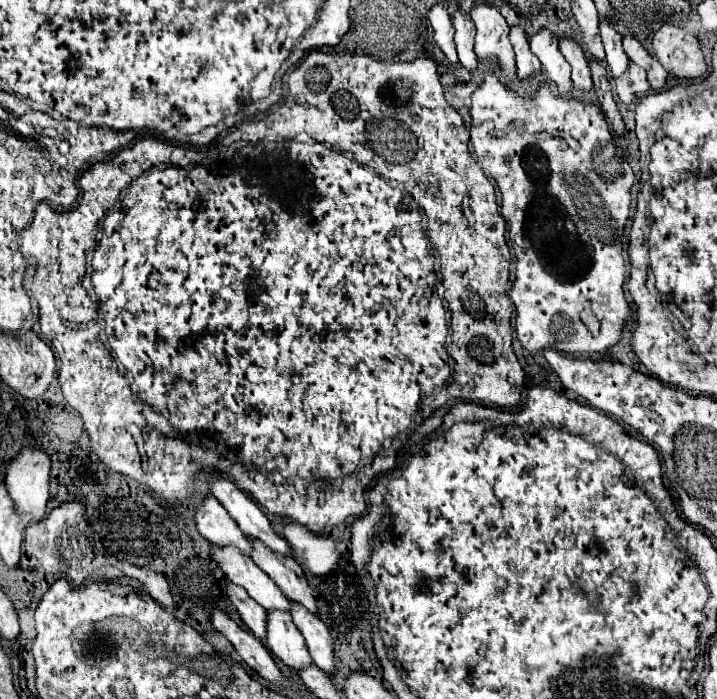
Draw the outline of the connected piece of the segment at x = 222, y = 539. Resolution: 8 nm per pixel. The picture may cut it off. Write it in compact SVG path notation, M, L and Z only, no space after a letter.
M205 497L201 507L195 513L197 519L197 529L199 533L213 545L233 545L237 547L243 555L251 557L253 553L253 543L247 539L247 535L239 529L239 525L229 517L227 509L215 499L215 497Z

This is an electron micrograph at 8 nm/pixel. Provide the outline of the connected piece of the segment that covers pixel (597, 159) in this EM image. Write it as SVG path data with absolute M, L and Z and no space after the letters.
M485 73L483 77L483 85L473 93L471 97L471 143L475 147L477 153L477 161L481 165L481 169L485 173L489 173L491 177L495 177L495 183L501 191L501 215L503 219L509 223L509 237L513 243L513 251L517 255L517 271L515 271L515 281L511 287L511 301L515 305L517 317L515 317L515 333L517 339L521 341L523 349L527 349L531 355L543 353L547 347L561 351L563 355L571 355L571 357L587 357L591 353L605 353L607 349L615 347L621 337L623 331L627 327L627 323L631 321L631 305L625 299L625 291L623 291L623 283L625 283L625 257L623 257L623 229L627 225L629 219L629 211L631 211L631 187L635 183L635 175L633 169L629 167L627 159L623 157L621 149L615 145L609 123L605 121L601 109L597 105L591 103L581 103L575 99L563 99L553 95L553 91L549 87L541 87L533 97L519 97L515 91L503 87L503 83L491 75Z

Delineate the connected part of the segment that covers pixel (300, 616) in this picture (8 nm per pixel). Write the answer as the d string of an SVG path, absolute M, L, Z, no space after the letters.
M291 603L291 617L297 629L303 633L307 649L319 669L327 673L331 679L337 675L337 663L335 663L335 653L333 653L333 641L329 635L329 629L325 623L309 613L305 607Z

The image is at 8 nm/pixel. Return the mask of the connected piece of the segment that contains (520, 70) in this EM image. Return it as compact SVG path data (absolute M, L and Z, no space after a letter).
M511 27L509 39L511 39L513 51L515 51L515 59L517 59L517 77L519 77L519 81L525 81L525 77L537 75L541 71L541 63L531 53L525 31L521 27Z

